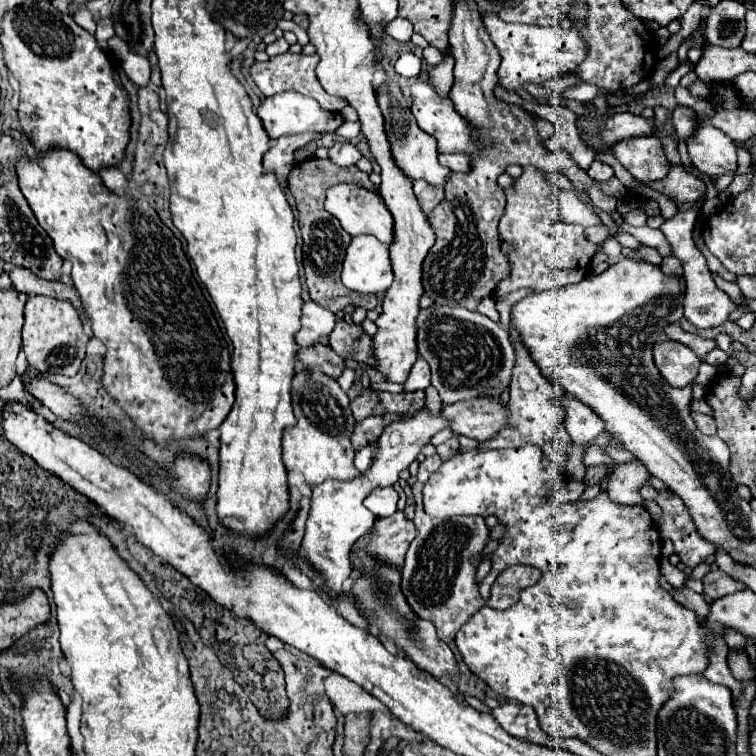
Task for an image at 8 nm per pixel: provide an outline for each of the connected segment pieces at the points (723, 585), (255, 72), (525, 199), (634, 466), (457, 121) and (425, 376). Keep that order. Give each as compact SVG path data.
M710 571L704 577L704 595L706 595L708 601L716 601L724 595L730 595L730 593L742 591L742 589L746 589L746 585L734 581L724 571Z
M288 51L284 55L270 57L266 63L254 61L252 67L250 67L250 77L258 85L258 89L264 97L272 97L272 95L282 93L282 91L298 91L302 95L308 95L308 97L316 99L324 111L342 111L346 107L346 101L342 101L340 97L330 97L322 89L322 85L318 85L318 79L316 79L316 73L314 73L318 61L320 61L320 57L316 53L314 55L304 55L304 53L290 53Z
M524 167L524 173L514 179L514 185L504 189L504 193L506 209L500 219L500 237L510 241L516 251L508 253L512 263L510 277L498 283L492 297L500 299L506 293L522 287L546 291L584 279L592 257L598 253L598 245L584 237L584 227L566 225L559 220L558 201L552 195L552 185L546 175L540 169Z
M638 459L628 463L612 463L612 475L608 479L608 495L620 505L642 505L640 487L650 479L650 471Z
M414 83L412 85L412 115L416 117L416 123L422 131L432 135L436 139L438 153L464 153L470 155L476 145L472 143L472 129L466 125L466 119L458 117L454 113L454 105L450 99L442 99L428 83Z
M418 359L410 371L410 377L404 385L406 391L418 391L418 389L428 389L430 387L430 367L426 361Z

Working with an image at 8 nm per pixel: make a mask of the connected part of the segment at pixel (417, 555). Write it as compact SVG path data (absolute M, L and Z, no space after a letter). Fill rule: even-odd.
M438 455L426 457L418 469L418 481L412 487L416 501L416 517L414 525L418 535L410 543L406 553L406 563L402 567L402 593L412 607L412 611L434 623L438 639L444 643L454 641L458 629L486 603L478 593L476 569L470 563L474 553L480 553L488 543L488 527L482 517L452 517L452 519L436 519L424 513L422 509L422 487L428 481L430 473L434 473L442 465Z

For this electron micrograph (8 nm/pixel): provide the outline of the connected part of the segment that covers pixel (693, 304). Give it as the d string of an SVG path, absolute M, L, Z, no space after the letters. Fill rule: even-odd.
M696 207L694 209L688 209L688 211L678 211L672 219L664 221L664 225L660 227L660 231L666 235L668 243L674 249L674 255L684 265L684 279L686 279L686 287L688 287L686 289L686 295L684 295L684 317L690 323L694 323L698 329L708 329L708 327L718 327L724 321L728 321L728 315L736 307L734 307L732 299L724 291L720 291L716 287L716 283L710 277L710 271L708 271L708 265L706 265L704 255L700 253L700 249L692 241L692 229L694 229L694 223L696 223L698 213L700 213L700 209L696 209Z

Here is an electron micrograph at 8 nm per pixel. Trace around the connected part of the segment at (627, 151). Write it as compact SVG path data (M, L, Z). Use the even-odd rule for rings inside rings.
M652 135L618 141L612 145L612 151L620 165L638 181L656 181L668 173L668 159L662 143Z

